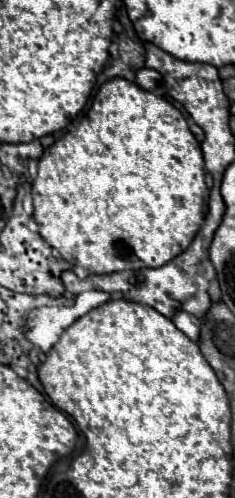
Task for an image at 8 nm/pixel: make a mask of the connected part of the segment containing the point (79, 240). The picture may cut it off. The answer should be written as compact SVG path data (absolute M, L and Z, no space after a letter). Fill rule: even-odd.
M111 79L105 85L99 87L93 105L89 113L83 117L79 125L70 128L60 139L55 141L49 149L45 149L43 157L39 159L39 171L37 177L33 179L31 187L33 195L33 205L35 205L35 221L39 225L41 237L61 253L65 261L71 265L79 265L87 269L89 273L115 273L115 271L125 271L125 269L143 269L143 267L161 267L169 263L173 257L183 253L191 241L195 239L197 231L201 229L205 215L207 215L207 201L209 201L209 189L205 183L205 165L203 165L203 153L201 145L195 139L195 135L189 131L187 119L183 113L171 105L167 99L153 95L151 91L141 89L137 83L131 83L127 79Z

